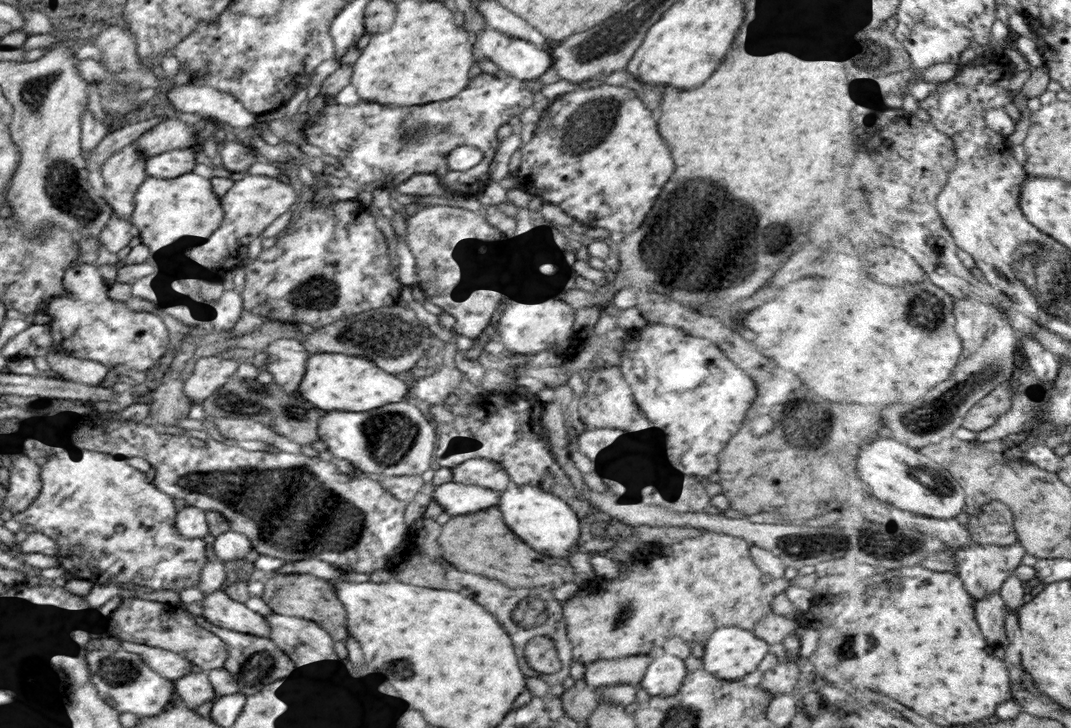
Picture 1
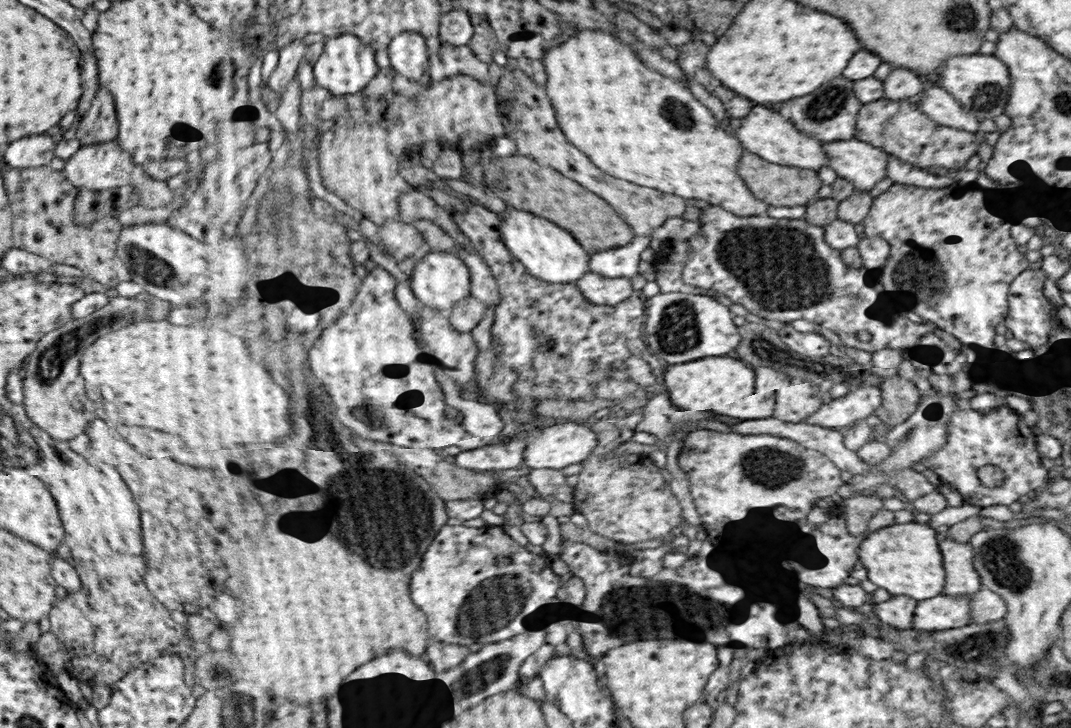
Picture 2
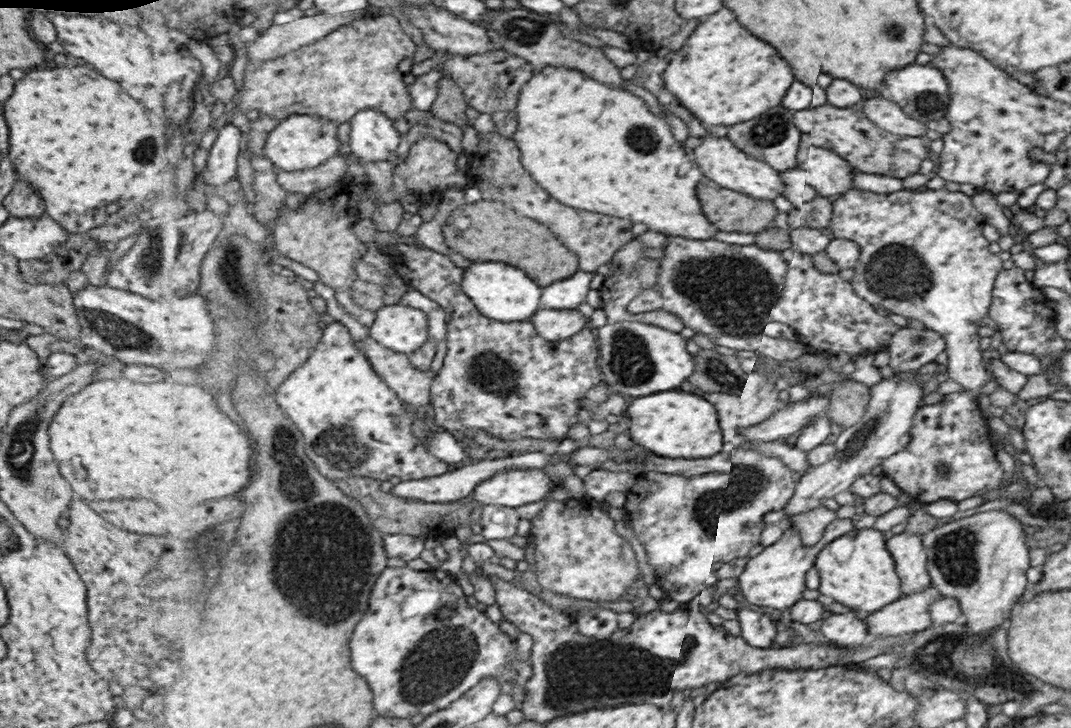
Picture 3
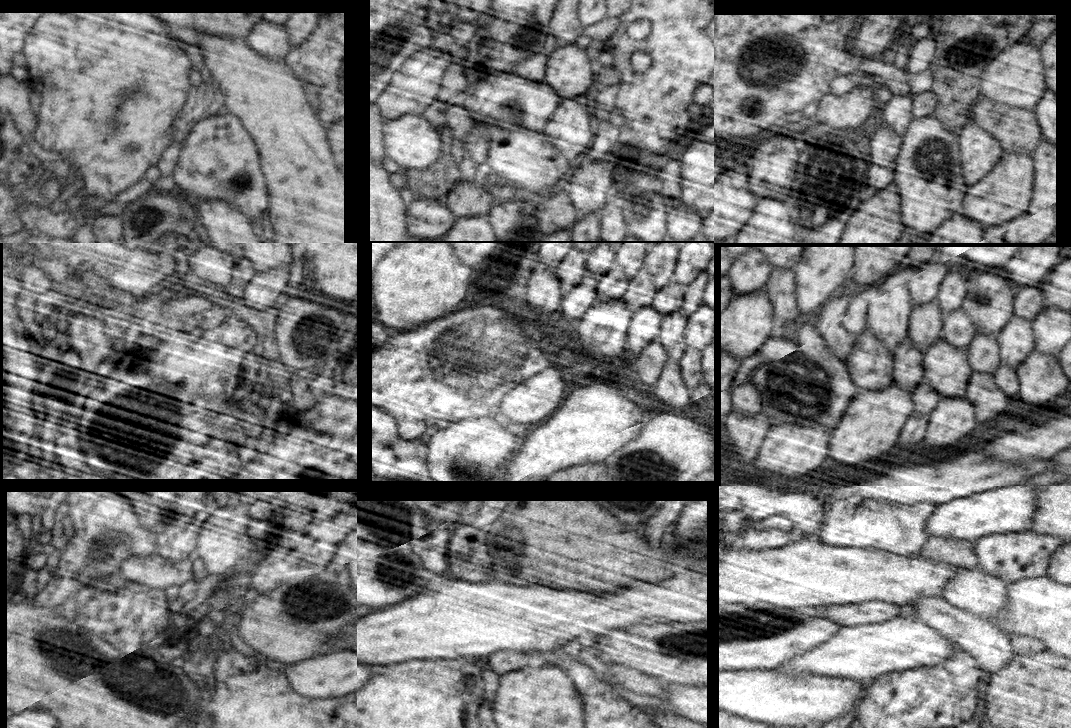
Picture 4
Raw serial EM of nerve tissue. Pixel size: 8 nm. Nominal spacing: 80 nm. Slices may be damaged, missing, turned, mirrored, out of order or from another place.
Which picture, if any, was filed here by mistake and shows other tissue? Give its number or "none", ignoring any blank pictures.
4

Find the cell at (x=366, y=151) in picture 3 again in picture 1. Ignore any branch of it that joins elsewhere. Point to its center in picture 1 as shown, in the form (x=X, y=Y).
(x=662, y=677)

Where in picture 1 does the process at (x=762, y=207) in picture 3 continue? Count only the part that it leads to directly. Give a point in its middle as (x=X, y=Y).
(x=301, y=595)

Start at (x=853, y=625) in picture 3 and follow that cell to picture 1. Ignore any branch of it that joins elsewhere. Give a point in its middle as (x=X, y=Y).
(x=174, y=162)

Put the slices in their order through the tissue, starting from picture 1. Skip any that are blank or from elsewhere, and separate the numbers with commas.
1, 2, 3

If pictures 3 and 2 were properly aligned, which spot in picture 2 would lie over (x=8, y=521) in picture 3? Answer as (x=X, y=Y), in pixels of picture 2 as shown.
(x=33, y=436)

